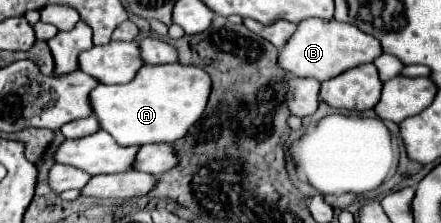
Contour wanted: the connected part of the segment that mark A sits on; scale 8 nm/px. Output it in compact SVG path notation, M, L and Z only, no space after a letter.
M144 65L126 85L98 85L90 93L90 105L100 129L110 133L118 145L174 143L202 117L208 95L210 77L198 67Z

